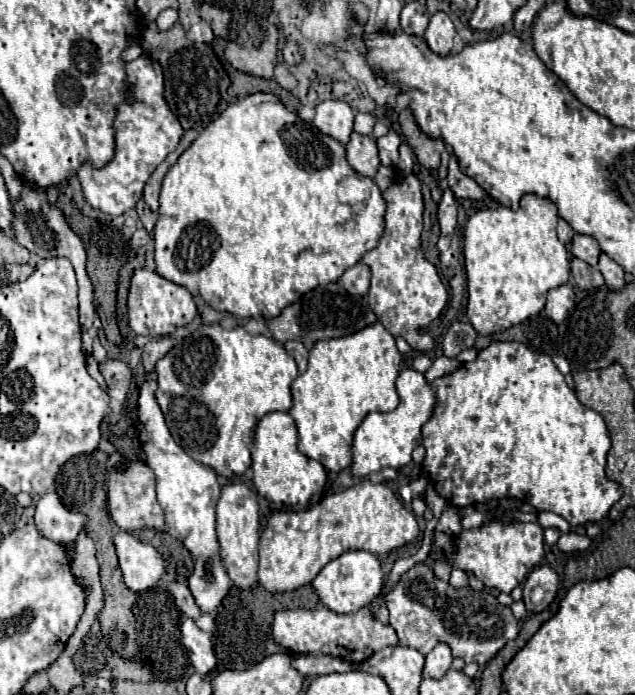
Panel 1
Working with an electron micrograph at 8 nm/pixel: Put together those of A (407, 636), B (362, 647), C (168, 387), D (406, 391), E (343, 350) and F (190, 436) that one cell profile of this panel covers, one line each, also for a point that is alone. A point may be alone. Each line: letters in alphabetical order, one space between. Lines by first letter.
A
B
C F
D
E

